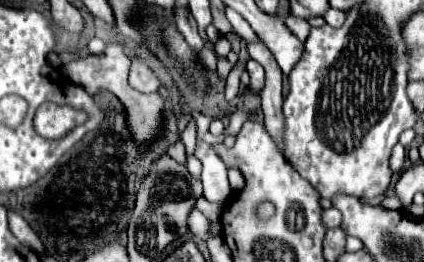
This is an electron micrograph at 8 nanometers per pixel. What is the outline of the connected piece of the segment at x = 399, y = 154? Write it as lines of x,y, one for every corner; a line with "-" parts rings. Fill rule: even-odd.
397,143
393,147
393,155
391,155
391,169
393,171
401,171
403,169
403,161
405,161
405,147
401,143

